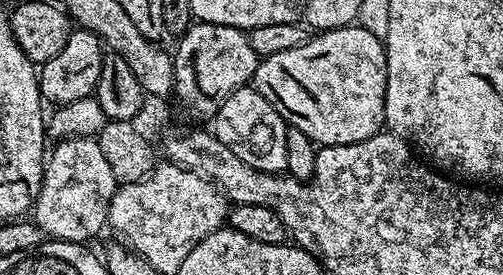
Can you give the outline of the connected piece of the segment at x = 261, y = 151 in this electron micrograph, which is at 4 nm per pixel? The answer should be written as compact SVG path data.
M243 87L237 89L224 103L219 105L217 113L212 118L212 132L232 155L244 159L248 167L256 167L256 171L265 173L286 173L288 163L288 139L286 121L278 114L276 107L264 99L257 89Z

